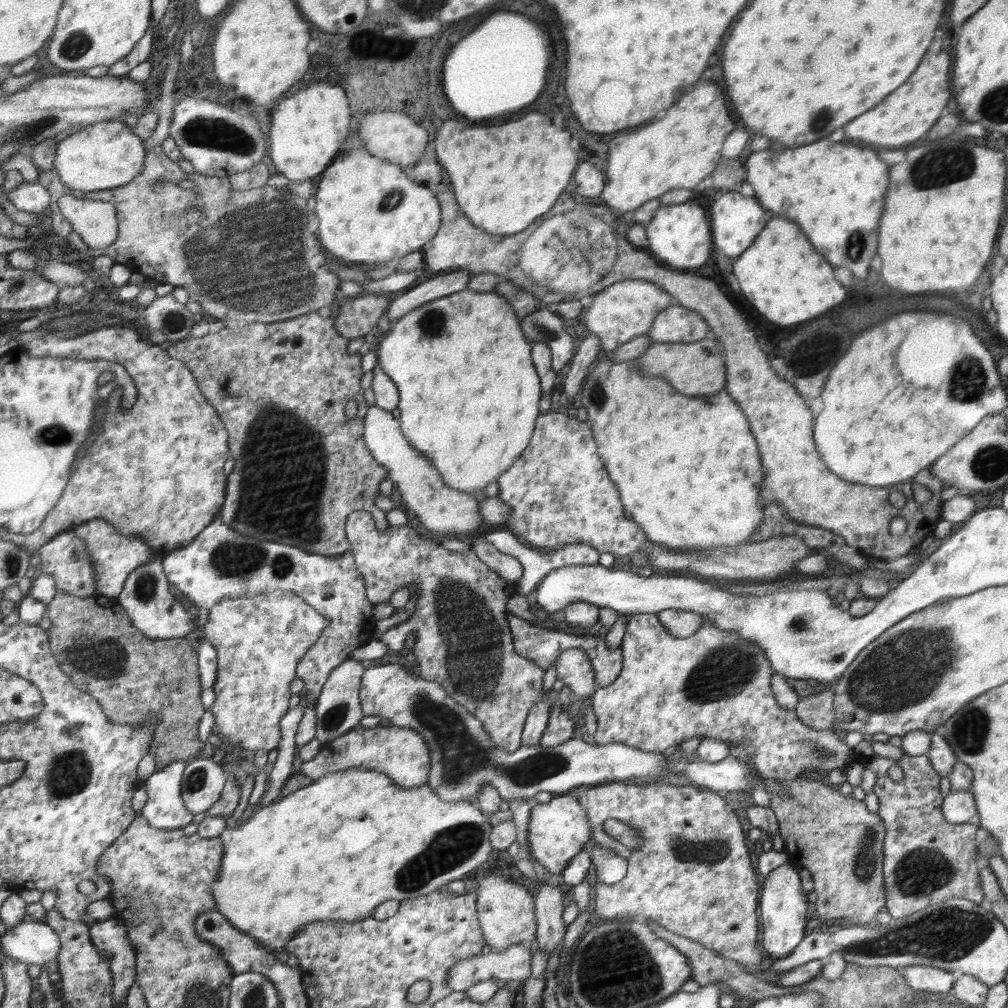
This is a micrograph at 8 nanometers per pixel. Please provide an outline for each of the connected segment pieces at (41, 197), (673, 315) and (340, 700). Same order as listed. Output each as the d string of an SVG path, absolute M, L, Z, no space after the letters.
M39 180L24 181L22 186L11 192L10 198L18 209L34 214L42 214L53 203L50 189Z
M673 303L653 320L647 332L656 343L697 343L711 334L701 313Z
M348 658L329 675L314 709L317 718L315 738L320 743L341 738L346 732L352 731L364 718L362 716L364 709L360 708L361 702L358 702L358 690L361 690L361 680L364 678L365 671L360 660Z

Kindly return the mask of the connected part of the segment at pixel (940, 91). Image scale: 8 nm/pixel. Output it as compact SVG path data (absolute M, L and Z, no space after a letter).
M946 52L926 56L926 60L922 60L922 68L918 68L918 72L910 76L910 84L898 88L898 92L894 92L890 100L884 100L882 104L878 104L878 108L872 108L870 112L866 112L866 116L854 120L854 124L846 124L844 128L846 138L852 140L856 138L888 148L906 146L918 140L934 126L934 122L942 116L946 102L950 100L948 74L950 74L950 56Z

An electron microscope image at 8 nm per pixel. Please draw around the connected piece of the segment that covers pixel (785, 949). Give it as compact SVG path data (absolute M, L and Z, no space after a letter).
M790 862L775 868L763 879L764 890L761 892L761 919L762 919L762 948L766 950L768 956L774 961L790 956L799 947L798 942L804 938L804 928L806 928L806 896L802 894L802 882L800 876L776 876L776 874L798 874L796 864Z

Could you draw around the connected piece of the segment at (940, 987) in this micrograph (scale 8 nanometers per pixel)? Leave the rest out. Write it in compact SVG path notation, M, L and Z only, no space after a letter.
M918 965L900 970L909 980L910 987L916 991L949 993L958 978L958 974L955 972L930 966Z

